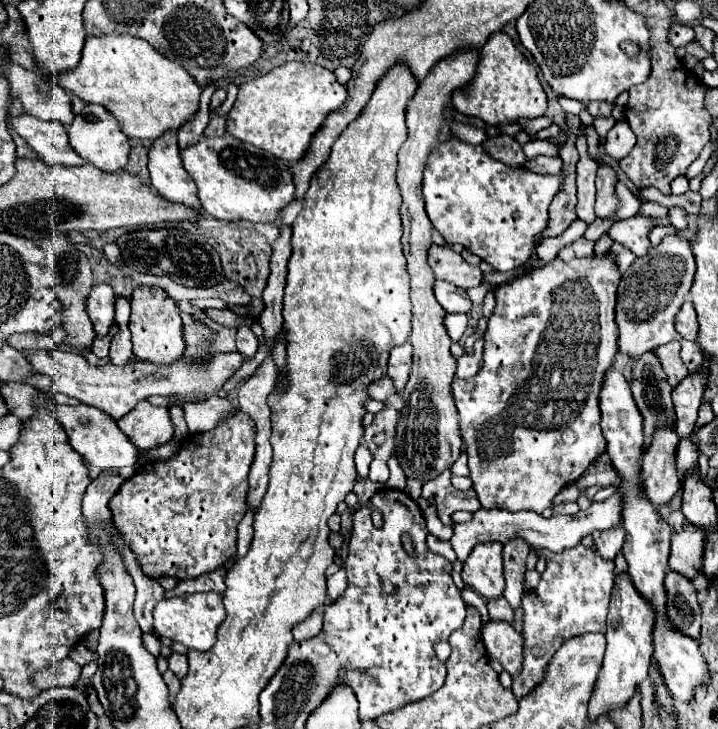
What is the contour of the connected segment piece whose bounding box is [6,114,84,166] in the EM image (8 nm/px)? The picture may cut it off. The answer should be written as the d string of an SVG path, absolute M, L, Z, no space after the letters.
M20 114L16 118L8 116L6 122L12 130L16 130L26 140L26 144L34 152L38 152L38 156L46 164L50 166L84 164L84 160L80 160L80 156L76 156L76 152L68 148L68 136L66 136L64 124L52 122L52 120L38 120L36 116L30 116L30 114Z

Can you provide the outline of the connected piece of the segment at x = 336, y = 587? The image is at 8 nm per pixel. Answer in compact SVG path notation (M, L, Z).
M340 568L336 574L332 574L328 578L328 596L330 600L336 600L336 596L342 596L346 588L346 572L344 568Z

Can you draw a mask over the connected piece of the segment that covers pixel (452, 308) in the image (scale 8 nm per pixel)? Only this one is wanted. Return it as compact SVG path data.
M436 280L434 296L446 312L470 312L470 308L472 308L472 300L468 298L466 290L452 288L452 284L448 284L448 282Z

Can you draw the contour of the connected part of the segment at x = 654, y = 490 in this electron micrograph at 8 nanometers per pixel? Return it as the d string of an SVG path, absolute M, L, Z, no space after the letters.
M660 428L660 432L652 436L652 444L648 444L646 454L642 456L640 484L644 496L654 506L670 502L680 488L680 476L676 472L676 464L672 464L676 440L680 438L674 434L674 428Z

